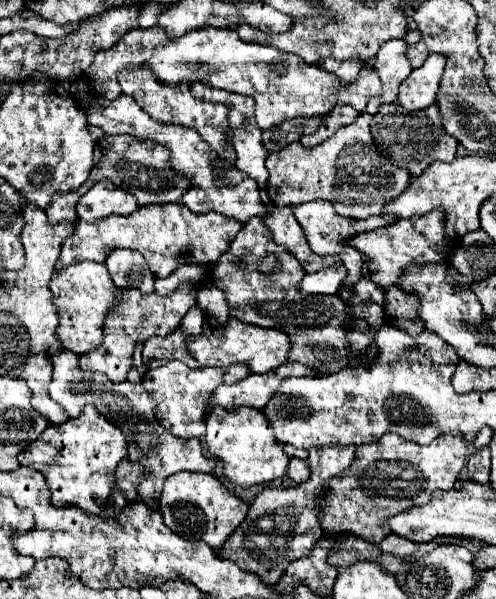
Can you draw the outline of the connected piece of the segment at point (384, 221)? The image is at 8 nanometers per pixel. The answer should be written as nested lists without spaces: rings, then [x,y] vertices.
[[[315,200],[315,202],[307,202],[307,204],[299,204],[299,206],[293,206],[293,214],[297,218],[297,222],[303,226],[305,230],[305,236],[307,236],[307,242],[311,246],[311,250],[315,254],[337,254],[341,256],[343,264],[349,270],[347,278],[345,278],[345,288],[353,288],[361,276],[363,276],[363,268],[365,268],[365,258],[361,256],[361,252],[357,252],[353,246],[347,244],[349,236],[357,236],[361,232],[371,232],[371,228],[377,228],[377,226],[389,226],[389,224],[395,224],[397,222],[397,216],[371,216],[371,218],[365,218],[365,220],[351,220],[351,218],[341,218],[339,214],[335,214],[333,210],[333,204],[325,202],[325,200]]]

